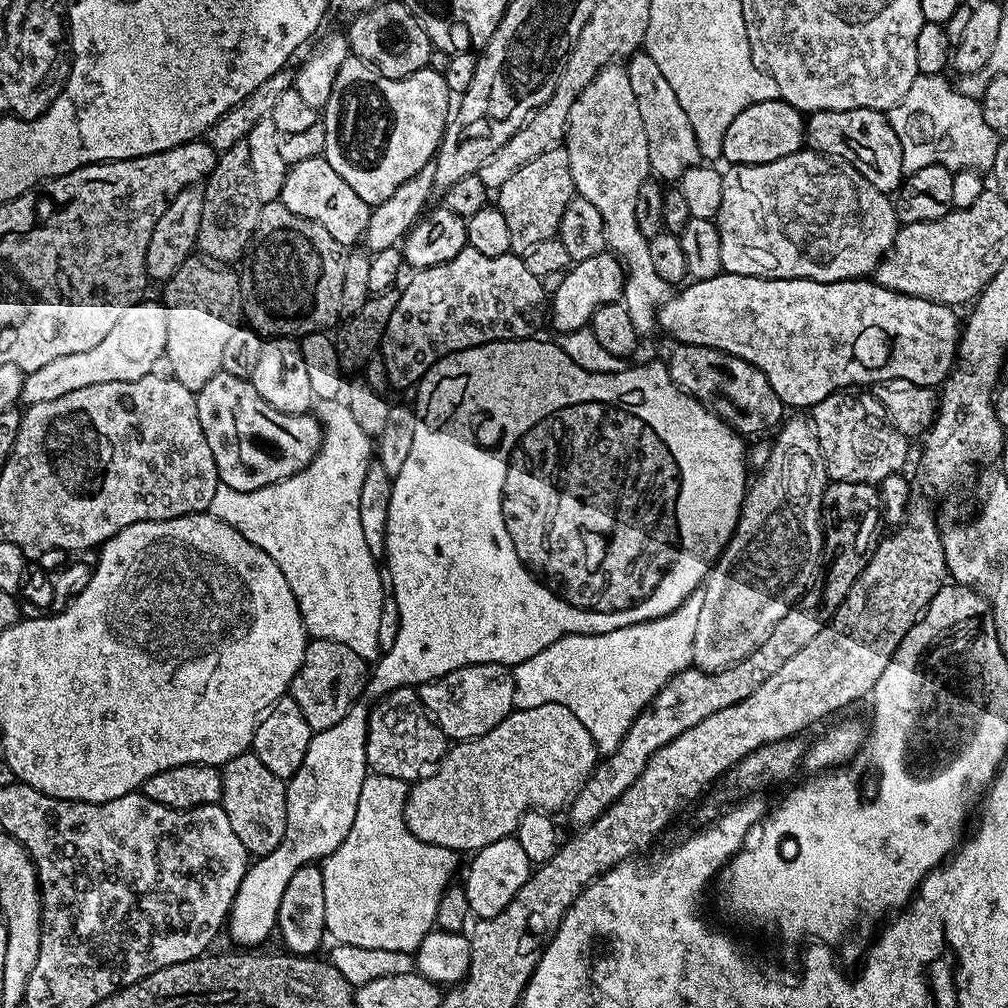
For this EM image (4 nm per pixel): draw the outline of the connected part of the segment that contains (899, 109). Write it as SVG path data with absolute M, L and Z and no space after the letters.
M917 74L914 82L910 82L910 90L887 113L888 121L898 134L898 142L902 142L902 166L905 173L922 170L922 166L938 163L953 170L975 168L977 170L991 169L994 154L998 154L1001 137L986 122L980 109L980 101L972 100L965 94L957 92L956 88L944 81L940 74Z

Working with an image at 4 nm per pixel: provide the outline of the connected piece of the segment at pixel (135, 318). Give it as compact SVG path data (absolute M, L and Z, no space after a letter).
M141 298L126 306L122 318L118 318L118 323L108 331L106 338L102 338L102 342L98 342L98 346L79 354L65 354L39 370L27 373L19 403L27 406L51 402L53 398L62 398L62 394L71 394L85 386L98 386L102 382L134 382L152 375L154 362L166 352L166 312L159 299L148 299Z

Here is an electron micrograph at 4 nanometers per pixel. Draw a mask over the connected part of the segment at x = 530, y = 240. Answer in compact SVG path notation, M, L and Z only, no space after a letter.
M564 146L538 154L538 158L526 162L522 170L517 170L508 181L502 182L495 193L494 204L502 218L506 218L511 251L523 254L538 246L538 242L546 242L546 238L556 236L560 231L562 214L575 195L574 174L570 174L570 154Z

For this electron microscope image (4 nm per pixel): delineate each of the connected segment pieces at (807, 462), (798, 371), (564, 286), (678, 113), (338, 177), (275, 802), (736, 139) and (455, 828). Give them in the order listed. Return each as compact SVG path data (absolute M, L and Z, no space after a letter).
M785 419L771 441L768 461L759 469L760 476L751 481L744 497L742 515L736 522L736 531L719 560L712 565L702 586L702 611L694 633L692 664L703 672L721 672L732 668L739 660L745 660L770 634L774 626L786 618L793 604L813 587L822 568L824 551L824 525L822 509L824 492L830 483L826 462L818 446L816 431L807 419Z
M723 271L714 278L705 280L692 280L685 283L677 294L669 295L668 301L661 304L659 312L656 314L656 322L659 331L665 332L668 336L673 336L676 344L693 344L694 346L710 346L714 350L722 350L734 358L742 358L750 362L762 374L766 374L766 382L778 394L778 398L789 409L804 408L810 410L818 402L822 402L828 396L837 395L841 390L848 390L851 384L869 384L875 386L884 384L887 380L894 378L906 378L906 382L914 382L922 388L932 388L943 385L944 379L952 370L952 365L956 363L956 346L960 342L962 331L961 321L956 321L955 307L938 302L930 302L926 298L917 296L907 296L898 294L894 290L884 288L880 284L868 278L859 280L839 280L823 284L813 280L767 280L766 278L754 278L753 276L743 276L742 274L730 274Z
M611 251L599 252L594 258L577 260L564 273L558 290L550 293L550 324L557 328L557 333L573 332L579 328L587 328L592 323L594 310L598 310L607 304L615 304L624 294L624 265Z
M641 50L627 61L630 87L634 89L634 98L638 101L638 110L642 114L642 130L646 130L646 150L650 150L651 175L661 181L679 181L686 170L701 163L698 150L698 138L694 136L694 126L690 126L690 118L686 118L683 108L674 95L670 82L666 82L666 74L658 67L658 62Z
M323 155L306 158L289 167L280 200L286 210L302 218L310 218L310 222L318 222L318 226L324 227L334 242L345 246L356 246L363 241L372 213L370 205L362 202L362 198L358 198L358 194L354 194L354 190L342 182L342 174L338 174L338 170L334 170L334 166L330 166Z
M249 750L222 768L222 798L219 805L226 810L234 834L253 857L270 854L284 841L286 834L286 794L288 786L264 765L262 758Z
M777 98L746 106L746 110L730 122L730 130L726 130L726 138L722 142L722 157L728 160L729 165L778 162L778 158L786 158L786 154L801 151L805 144L805 113Z
M547 704L546 706L534 706L533 708L516 708L509 716L502 718L502 722L498 722L498 726L494 726L494 730L490 730L473 740L462 740L453 743L448 751L444 753L443 758L440 759L440 763L409 787L408 801L404 804L404 821L408 829L414 834L414 838L418 838L422 842L448 848L457 854L463 854L463 852L475 854L481 848L490 846L490 842L498 842L502 838L512 836L520 819L527 812L539 810L552 814L555 813L555 808L567 809L580 788L592 776L592 771L595 770L597 763L596 743L594 738L590 738L590 730L586 730L586 726L582 726L582 722L578 722L578 718L574 718L574 714L570 714L570 710L566 710L566 706Z

